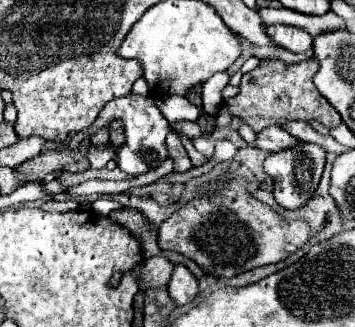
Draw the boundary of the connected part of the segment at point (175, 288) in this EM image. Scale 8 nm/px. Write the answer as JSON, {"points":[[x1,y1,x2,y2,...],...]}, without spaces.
{"points":[[177,264,169,280,169,296,179,304,189,304,199,292,199,280,189,272,187,266]]}

